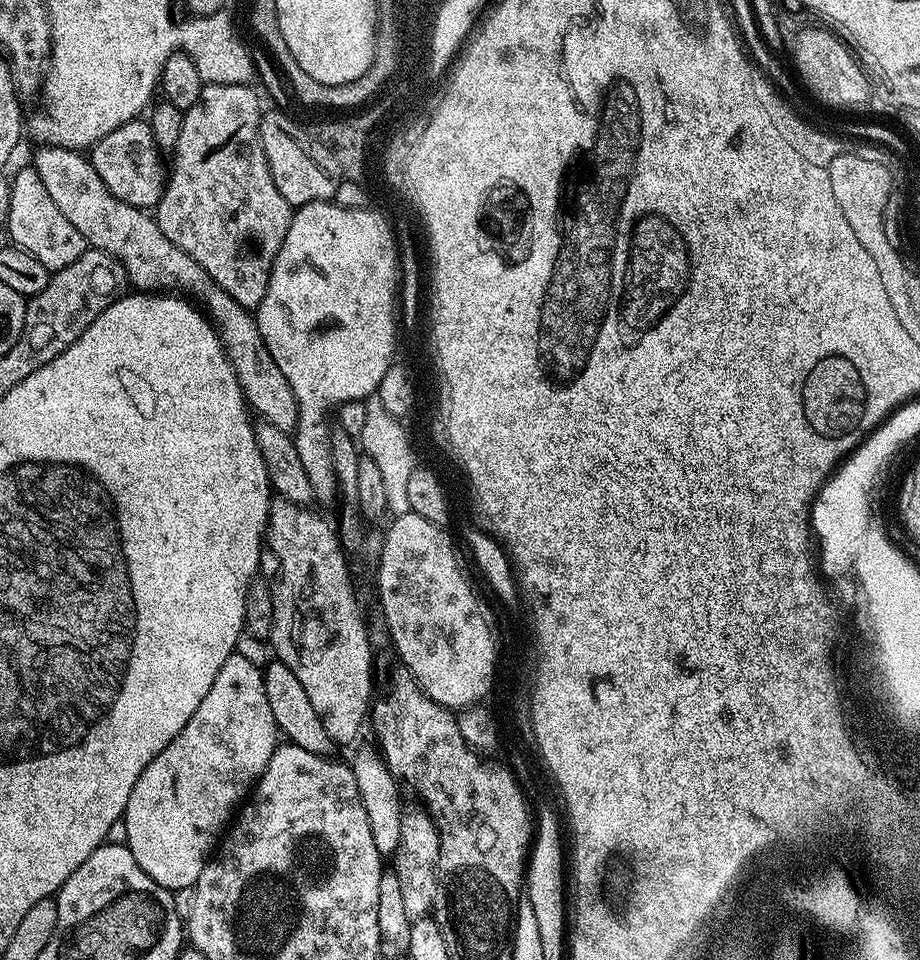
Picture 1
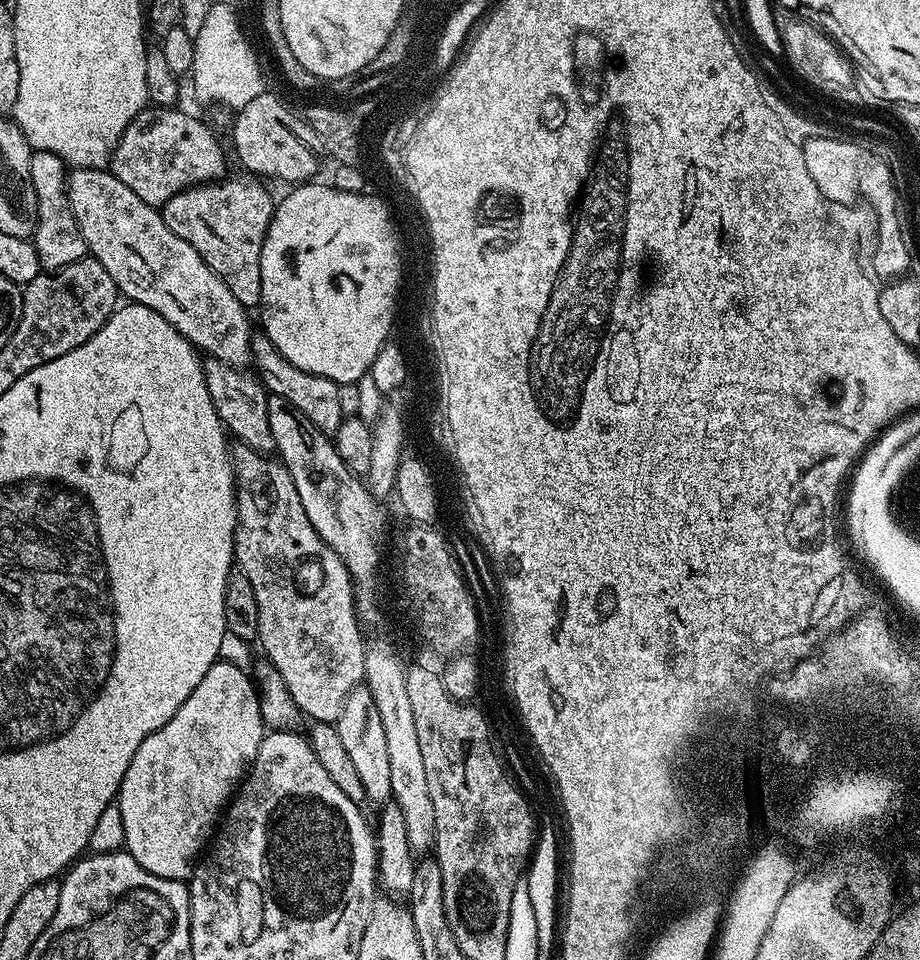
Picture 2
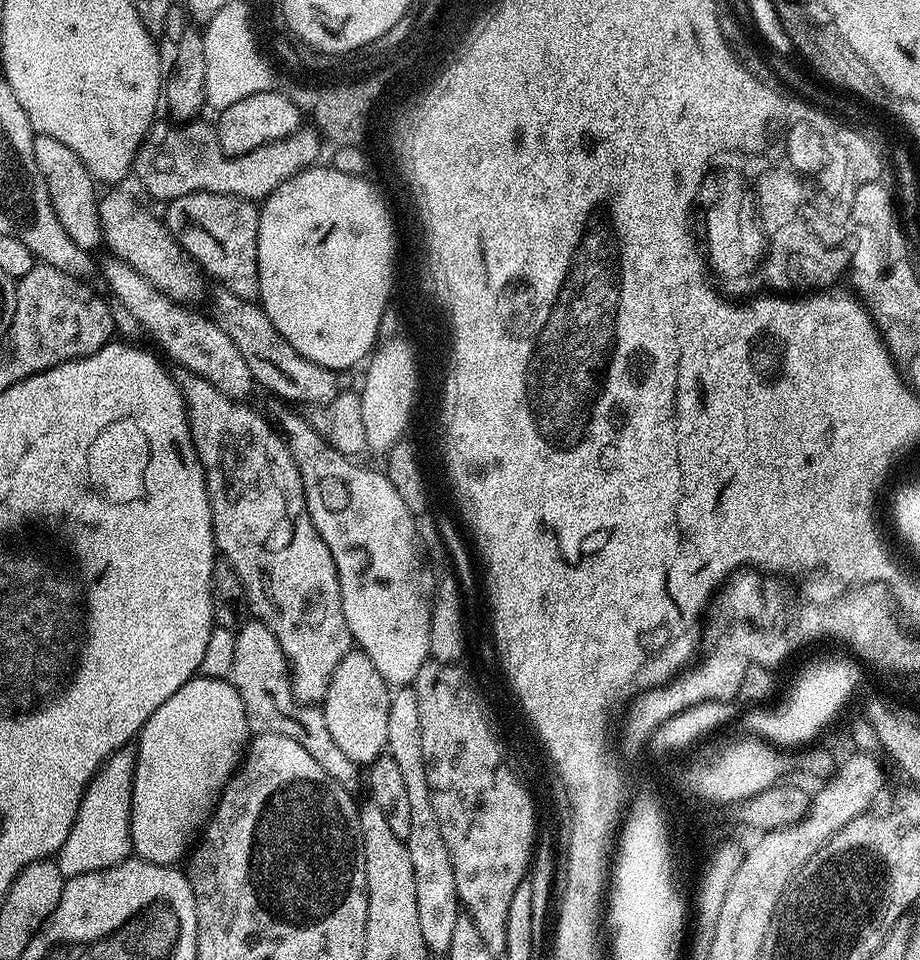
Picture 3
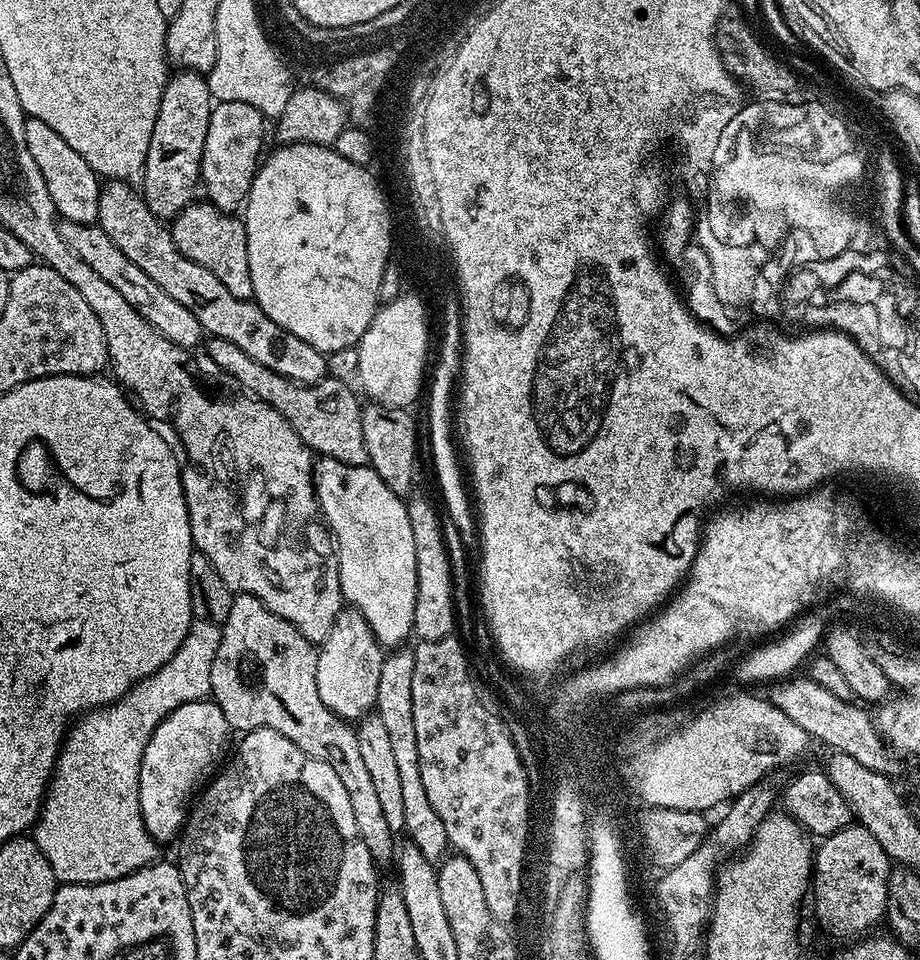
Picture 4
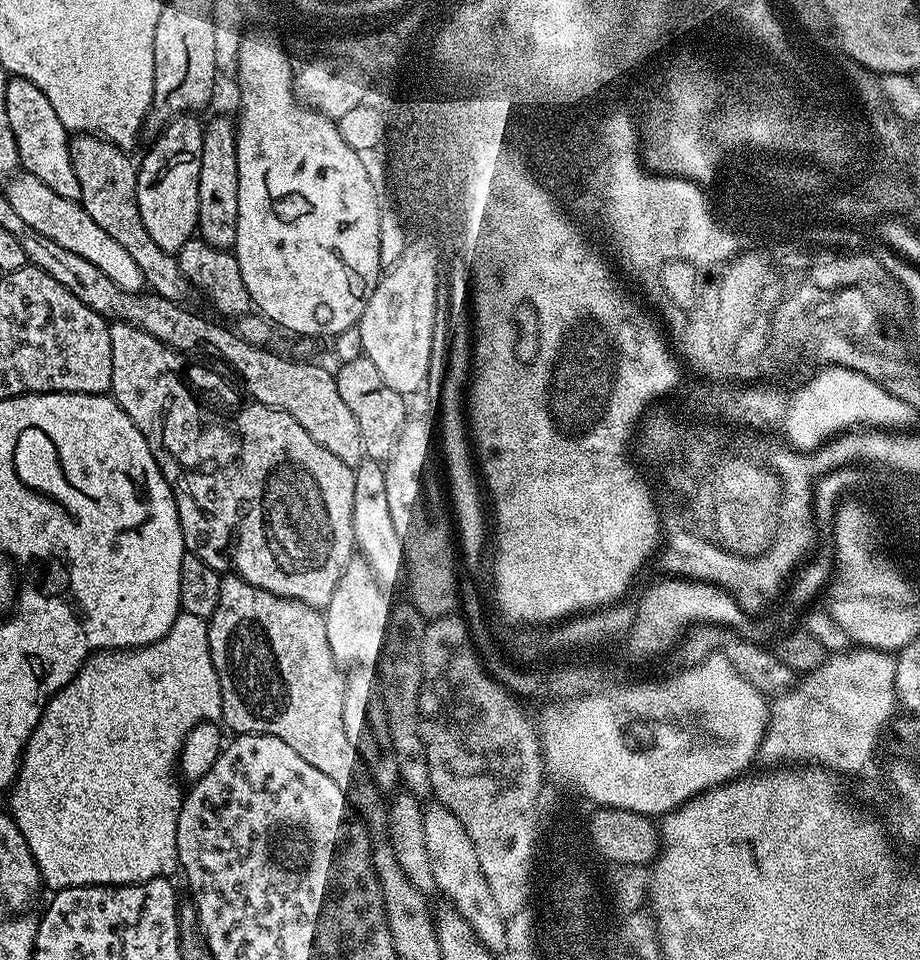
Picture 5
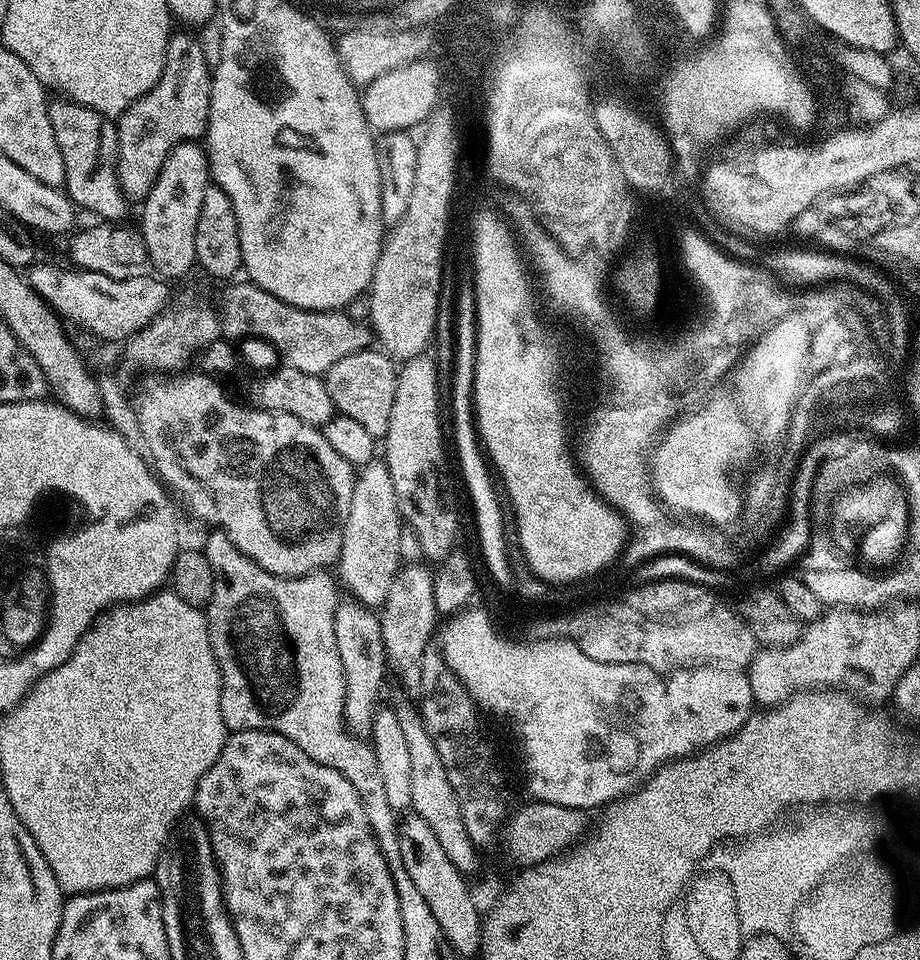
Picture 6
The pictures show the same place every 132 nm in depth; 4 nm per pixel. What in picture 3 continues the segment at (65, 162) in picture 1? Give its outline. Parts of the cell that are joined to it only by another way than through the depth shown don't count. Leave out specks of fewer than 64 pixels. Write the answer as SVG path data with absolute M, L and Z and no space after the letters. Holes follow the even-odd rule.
M108 192L99 197L100 234L113 257L138 270L162 294L185 306L195 305L205 277L201 269L185 254L182 246L168 232L168 225L159 215L147 212L128 192Z

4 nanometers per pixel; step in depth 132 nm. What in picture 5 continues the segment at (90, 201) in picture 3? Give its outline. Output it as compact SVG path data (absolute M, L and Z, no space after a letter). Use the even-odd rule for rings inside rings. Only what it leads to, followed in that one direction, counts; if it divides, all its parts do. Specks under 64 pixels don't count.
M12 76L6 86L6 114L10 118L10 130L14 130L20 168L27 175L46 182L54 194L79 201L78 178L74 174L74 162L70 162L70 133L58 122L58 114L54 114L54 106L50 106L46 94L25 76Z

